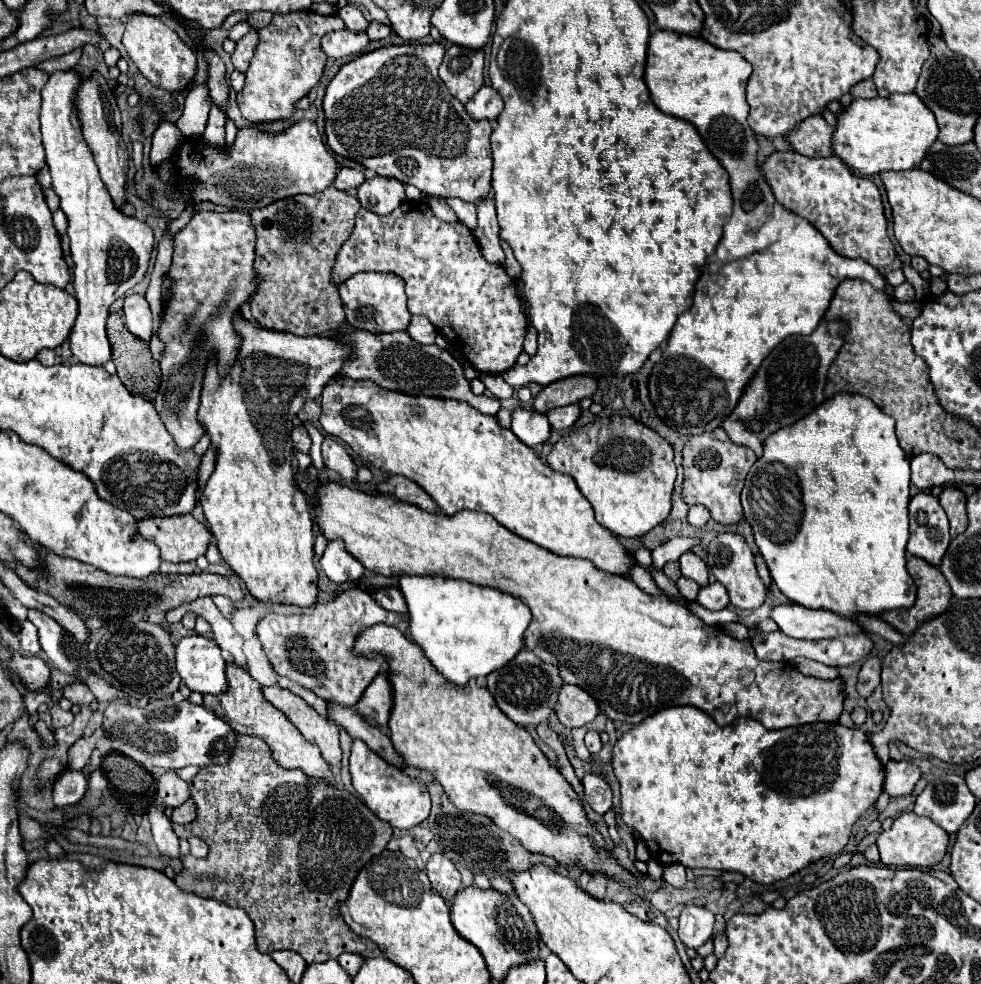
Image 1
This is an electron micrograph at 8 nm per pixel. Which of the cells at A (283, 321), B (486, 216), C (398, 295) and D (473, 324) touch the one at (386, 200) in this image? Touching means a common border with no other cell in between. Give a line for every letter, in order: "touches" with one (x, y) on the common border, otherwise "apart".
A: touches (359, 202)
B: apart
C: apart
D: touches (384, 214)

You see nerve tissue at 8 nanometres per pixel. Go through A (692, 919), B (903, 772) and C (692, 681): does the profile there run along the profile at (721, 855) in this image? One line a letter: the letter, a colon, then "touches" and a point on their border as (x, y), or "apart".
A: apart
B: touches (884, 778)
C: touches (734, 720)

